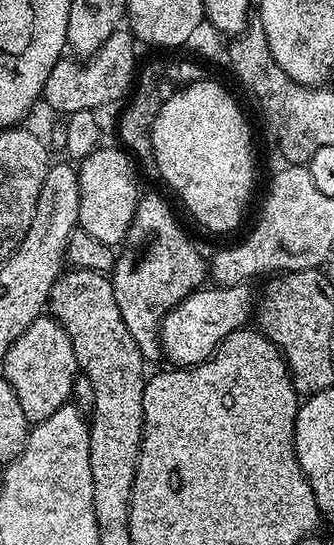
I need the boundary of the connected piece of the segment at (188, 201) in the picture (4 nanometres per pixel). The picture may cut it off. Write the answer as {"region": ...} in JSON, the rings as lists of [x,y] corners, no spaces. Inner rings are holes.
{"region":[[[210,79],[184,85],[161,107],[157,123],[153,123],[153,151],[159,168],[158,176],[183,200],[183,205],[215,233],[227,233],[239,225],[243,208],[255,185],[255,157],[251,154],[251,133],[239,105]]]}

